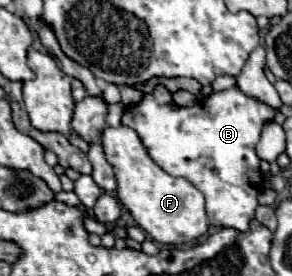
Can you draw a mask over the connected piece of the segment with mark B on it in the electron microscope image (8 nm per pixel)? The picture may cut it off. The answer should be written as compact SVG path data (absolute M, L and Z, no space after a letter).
M158 85L154 93L144 95L144 99L136 105L126 107L122 115L122 125L132 127L142 139L152 161L164 169L172 177L184 177L190 181L204 197L206 197L206 217L214 227L232 227L238 231L248 231L250 221L254 219L254 211L258 207L258 193L262 187L260 159L254 151L262 127L274 119L274 109L262 101L246 97L238 87L228 91L212 93L210 97L198 101L194 107L178 107L172 109L172 95L164 85Z

